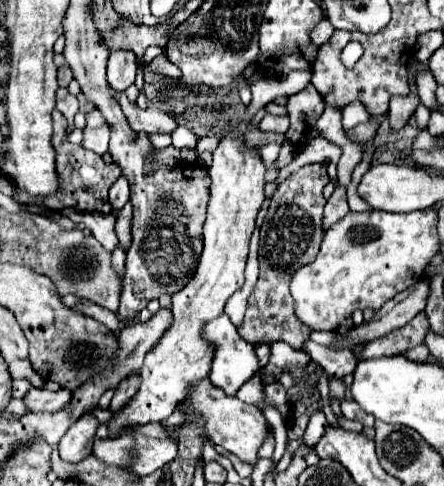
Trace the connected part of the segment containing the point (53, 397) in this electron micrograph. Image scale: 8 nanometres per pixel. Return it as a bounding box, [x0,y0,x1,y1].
[23,388,71,412]

